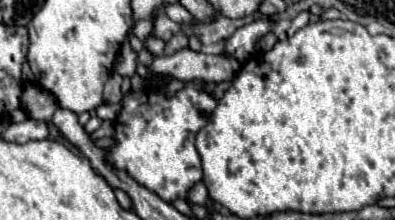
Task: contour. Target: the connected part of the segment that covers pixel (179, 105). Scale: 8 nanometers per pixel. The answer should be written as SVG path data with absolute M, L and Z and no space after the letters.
M200 82L186 84L184 90L176 92L172 98L166 98L164 94L150 90L150 92L130 92L122 100L122 112L118 114L114 122L114 144L106 148L106 164L110 164L114 170L124 170L132 180L136 180L140 186L152 190L166 202L174 202L178 198L186 200L190 188L202 180L202 162L200 154L194 146L194 138L198 130L206 124L210 118L210 112L216 108L216 100L200 90Z

